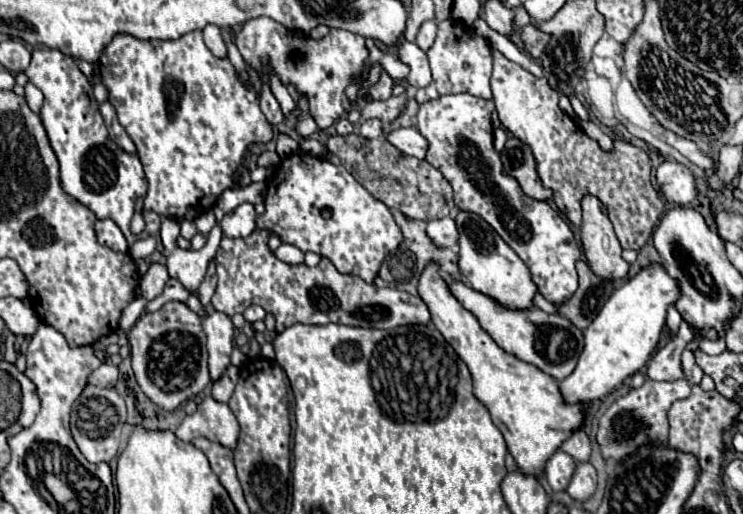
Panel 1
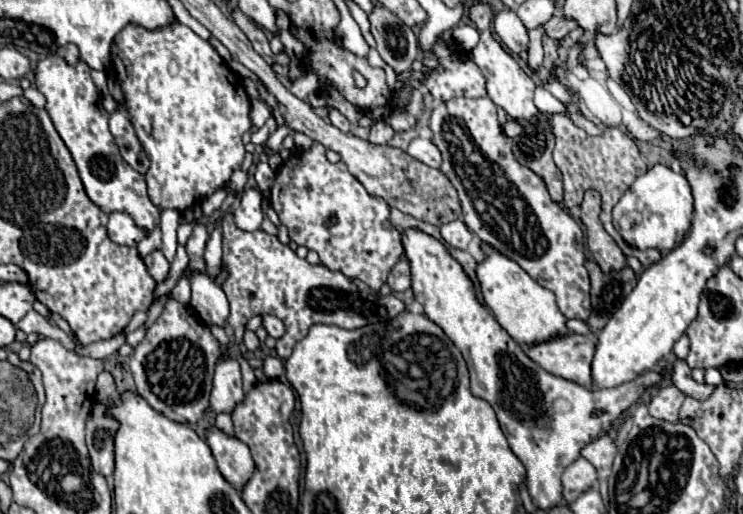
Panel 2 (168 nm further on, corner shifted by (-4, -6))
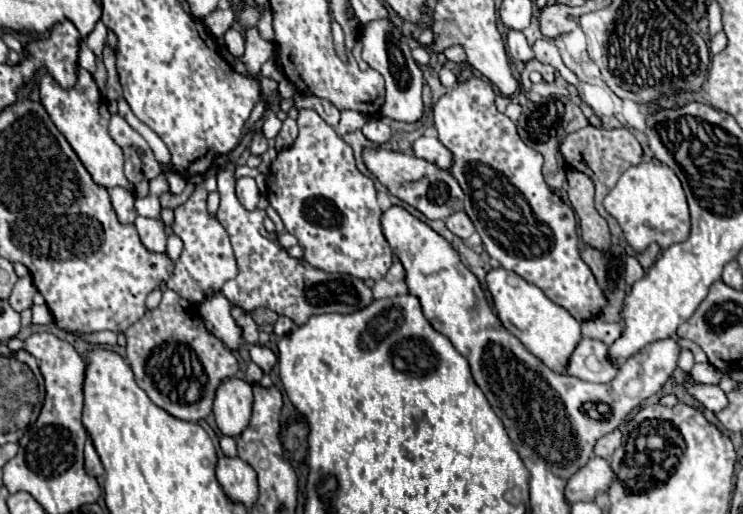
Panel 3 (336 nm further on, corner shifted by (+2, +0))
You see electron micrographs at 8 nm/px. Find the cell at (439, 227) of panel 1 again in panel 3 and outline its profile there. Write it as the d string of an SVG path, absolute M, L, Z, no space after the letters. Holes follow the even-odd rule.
M458 211L458 213L452 213L448 219L446 219L446 227L458 235L460 239L468 239L472 233L474 233L474 225L470 221L470 217L464 213L464 211Z

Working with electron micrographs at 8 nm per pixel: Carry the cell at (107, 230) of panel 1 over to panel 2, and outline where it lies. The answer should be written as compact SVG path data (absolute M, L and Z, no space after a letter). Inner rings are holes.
M114 211L110 213L110 221L108 221L108 235L112 241L120 243L120 245L128 245L134 247L140 239L148 237L150 233L142 227L138 227L134 223L134 219L130 219L130 215L126 215L124 211Z

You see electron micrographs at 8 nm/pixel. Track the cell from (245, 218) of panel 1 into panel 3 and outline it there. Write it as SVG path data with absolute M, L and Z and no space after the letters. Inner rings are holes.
M242 177L236 181L236 195L238 195L244 209L248 209L248 211L256 209L260 193L258 193L256 181L252 177Z

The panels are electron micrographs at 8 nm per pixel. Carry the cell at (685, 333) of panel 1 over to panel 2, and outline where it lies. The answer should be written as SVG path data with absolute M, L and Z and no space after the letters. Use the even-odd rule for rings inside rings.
M676 361L674 363L674 371L672 371L672 383L688 397L694 399L708 399L714 393L714 385L700 385L692 379L692 369L684 363L684 361Z

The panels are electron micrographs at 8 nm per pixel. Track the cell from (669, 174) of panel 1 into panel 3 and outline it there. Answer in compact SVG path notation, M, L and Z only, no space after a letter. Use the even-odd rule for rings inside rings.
M640 163L630 167L616 183L616 187L604 199L606 211L618 221L626 241L636 249L644 251L652 241L662 249L672 243L684 241L690 231L690 215L684 189L676 173L664 163Z

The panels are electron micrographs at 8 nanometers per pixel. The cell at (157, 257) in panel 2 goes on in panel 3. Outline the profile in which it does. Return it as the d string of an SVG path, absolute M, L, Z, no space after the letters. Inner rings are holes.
M136 219L136 231L140 235L142 245L152 253L164 253L166 251L166 235L164 235L164 223L160 219Z

